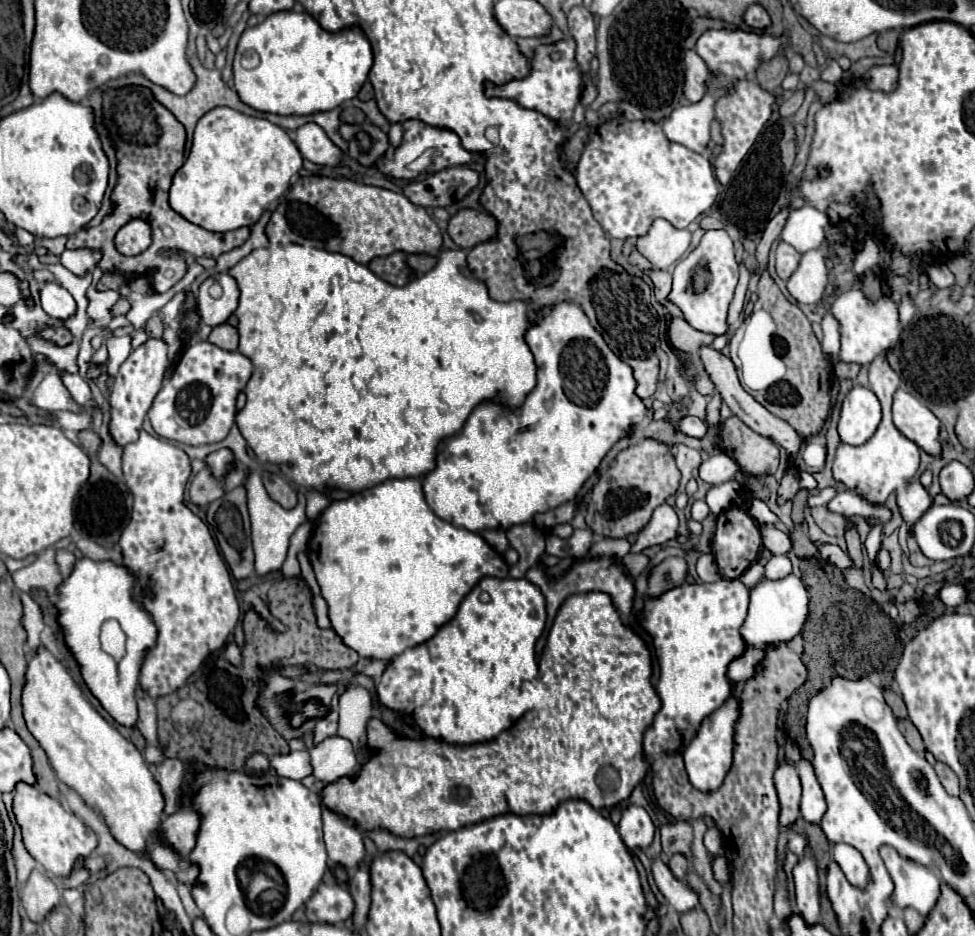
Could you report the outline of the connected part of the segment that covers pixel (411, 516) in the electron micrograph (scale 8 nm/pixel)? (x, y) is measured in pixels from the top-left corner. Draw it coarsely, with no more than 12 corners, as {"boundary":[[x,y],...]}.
{"boundary":[[417,478],[333,500],[307,556],[345,646],[427,642],[483,576]]}

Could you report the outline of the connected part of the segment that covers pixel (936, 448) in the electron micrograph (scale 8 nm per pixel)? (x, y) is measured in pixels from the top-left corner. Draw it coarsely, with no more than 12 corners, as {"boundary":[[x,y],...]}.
{"boundary":[[901,388],[893,422],[929,456],[943,454],[941,420]]}

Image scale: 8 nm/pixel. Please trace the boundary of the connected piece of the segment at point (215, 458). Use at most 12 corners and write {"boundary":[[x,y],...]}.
{"boundary":[[223,448],[207,456],[207,466],[223,478],[233,454]]}

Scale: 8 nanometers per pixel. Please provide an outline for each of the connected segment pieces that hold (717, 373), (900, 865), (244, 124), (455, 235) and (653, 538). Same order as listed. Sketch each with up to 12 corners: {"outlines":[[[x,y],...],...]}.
{"outlines":[[[713,346],[699,356],[723,402],[757,434],[787,450],[789,464],[803,436],[773,416],[741,386],[729,356]],[[889,846],[881,858],[895,882],[899,908],[927,916],[939,898],[941,878]],[[233,108],[195,128],[169,202],[211,232],[253,226],[303,156]],[[463,208],[447,234],[463,250],[493,238],[495,218]],[[669,504],[653,512],[630,552],[677,536],[679,518]]]}

